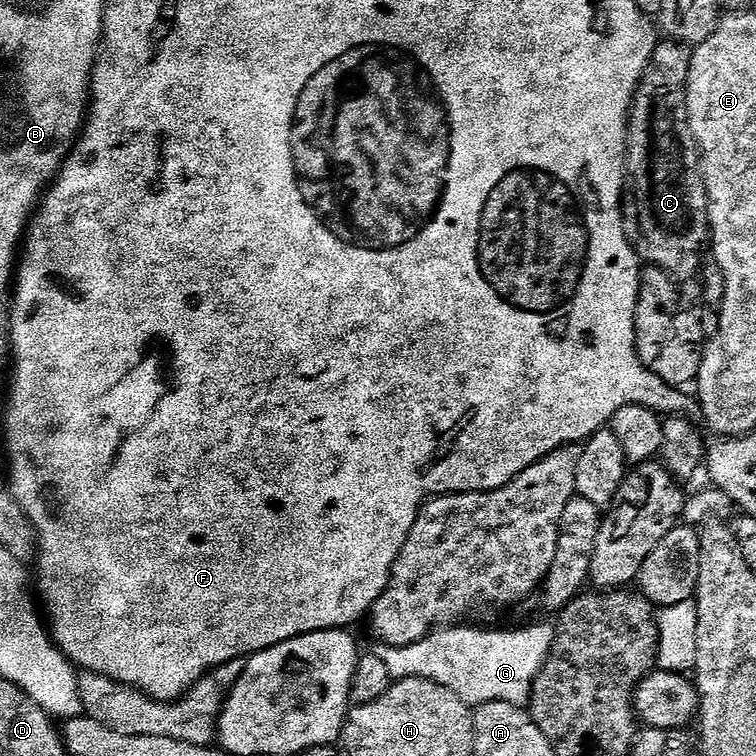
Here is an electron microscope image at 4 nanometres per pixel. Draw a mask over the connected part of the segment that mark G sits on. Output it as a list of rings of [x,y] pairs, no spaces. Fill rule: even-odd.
[[[551,623],[532,624],[513,632],[487,632],[484,628],[445,626],[437,628],[424,639],[410,646],[390,647],[379,643],[374,655],[386,663],[394,680],[407,677],[426,678],[446,686],[470,706],[486,702],[510,702],[521,706],[532,699],[532,687],[537,674],[552,653],[556,630]]]

